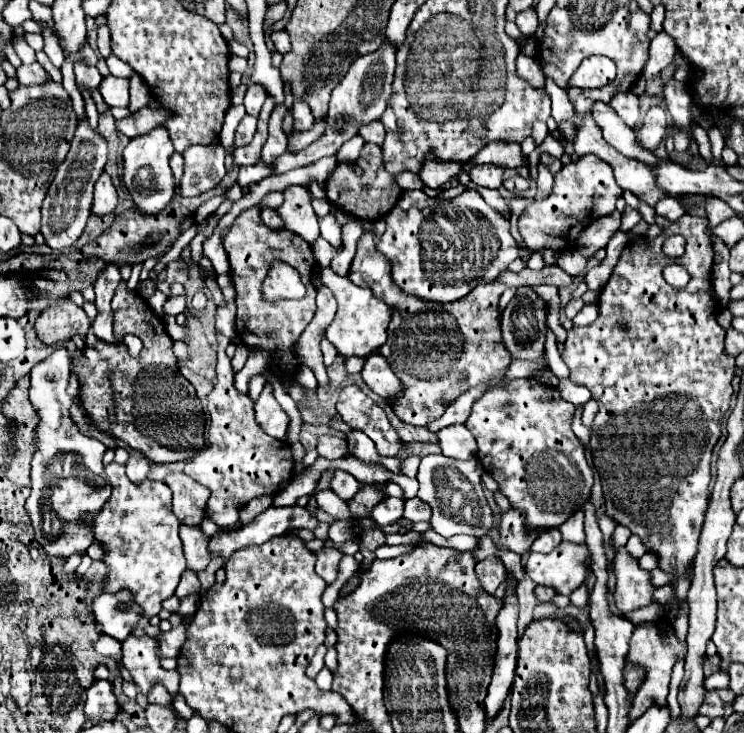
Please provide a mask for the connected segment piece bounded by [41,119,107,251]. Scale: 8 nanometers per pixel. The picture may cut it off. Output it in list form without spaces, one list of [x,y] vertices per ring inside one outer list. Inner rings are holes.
[[[79,123],[75,137],[71,141],[71,149],[65,157],[65,161],[59,165],[57,175],[49,187],[49,193],[43,201],[41,209],[41,233],[45,237],[45,243],[53,251],[61,251],[71,247],[83,233],[85,223],[91,215],[91,203],[93,203],[93,185],[97,183],[99,175],[103,173],[103,167],[107,163],[107,143],[105,139],[93,131],[87,123]]]

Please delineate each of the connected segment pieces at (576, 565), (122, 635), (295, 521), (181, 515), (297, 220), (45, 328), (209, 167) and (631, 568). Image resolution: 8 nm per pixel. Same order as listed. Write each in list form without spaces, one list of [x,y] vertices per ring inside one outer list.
[[[563,541],[547,555],[531,553],[525,571],[537,585],[547,585],[557,593],[569,595],[589,575],[589,569],[585,567],[587,553],[587,545]]]
[[[127,591],[115,595],[99,595],[93,599],[95,623],[101,625],[101,633],[117,641],[123,641],[131,635],[133,627],[139,623],[139,607],[133,603]]]
[[[299,505],[269,507],[267,511],[257,515],[253,523],[249,523],[241,529],[217,535],[211,541],[209,549],[213,555],[221,555],[221,557],[229,559],[235,549],[243,549],[249,545],[261,545],[261,543],[269,541],[271,537],[285,535],[291,529],[311,529],[313,531],[317,523],[319,523],[317,517],[307,507],[299,507]]]
[[[169,473],[165,483],[173,491],[173,513],[177,515],[181,525],[199,527],[205,519],[207,507],[207,487],[199,485],[185,473]]]
[[[287,187],[285,189],[285,201],[277,209],[277,215],[283,219],[285,229],[297,233],[307,243],[313,243],[319,239],[319,223],[317,215],[311,207],[311,199],[305,187]]]
[[[63,299],[39,315],[35,331],[45,345],[59,345],[73,337],[81,337],[85,341],[89,325],[91,323],[85,311],[79,309],[73,301]]]
[[[191,145],[185,153],[185,173],[179,183],[183,197],[201,195],[225,177],[225,149],[221,145]]]
[[[625,547],[617,551],[613,565],[615,565],[615,577],[617,577],[617,587],[613,597],[621,613],[653,603],[651,595],[655,587],[649,581],[649,571],[643,571],[637,559],[633,559]]]

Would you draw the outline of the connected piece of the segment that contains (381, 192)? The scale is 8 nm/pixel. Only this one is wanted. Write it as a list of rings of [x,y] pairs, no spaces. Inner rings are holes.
[[[365,145],[361,151],[361,157],[357,161],[357,165],[363,169],[363,175],[357,175],[351,167],[339,163],[335,167],[335,171],[329,175],[329,179],[325,181],[325,193],[329,203],[335,209],[345,211],[347,215],[359,217],[359,219],[369,219],[369,221],[377,221],[381,217],[385,217],[399,201],[401,197],[401,187],[395,181],[395,175],[389,175],[383,167],[383,159],[381,159],[381,147],[377,145]]]

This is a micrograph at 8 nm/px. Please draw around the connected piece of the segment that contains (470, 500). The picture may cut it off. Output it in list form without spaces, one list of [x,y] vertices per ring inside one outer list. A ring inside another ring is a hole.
[[[427,455],[421,459],[419,465],[419,473],[417,473],[417,481],[419,481],[419,499],[423,497],[423,493],[431,493],[437,491],[437,501],[431,515],[431,529],[437,531],[439,535],[443,535],[445,539],[465,533],[465,535],[473,535],[473,537],[485,537],[493,527],[493,511],[487,505],[483,487],[481,487],[481,475],[483,475],[483,467],[477,459],[469,459],[469,461],[457,461],[457,459],[449,459],[445,455]]]

